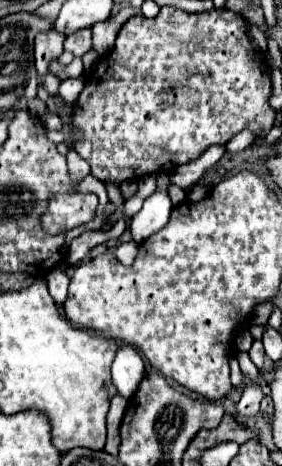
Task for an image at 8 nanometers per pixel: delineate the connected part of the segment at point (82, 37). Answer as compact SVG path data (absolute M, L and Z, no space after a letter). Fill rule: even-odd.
M91 28L69 34L65 40L65 50L75 56L83 56L87 50L91 50Z

